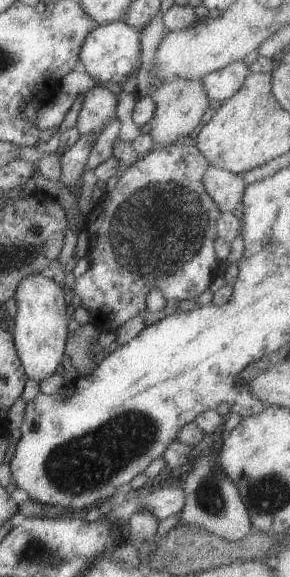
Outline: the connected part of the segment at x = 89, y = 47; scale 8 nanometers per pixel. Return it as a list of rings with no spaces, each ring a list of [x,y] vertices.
[[[121,20],[98,26],[86,36],[80,50],[79,68],[102,83],[118,83],[131,78],[140,69],[141,31]]]

